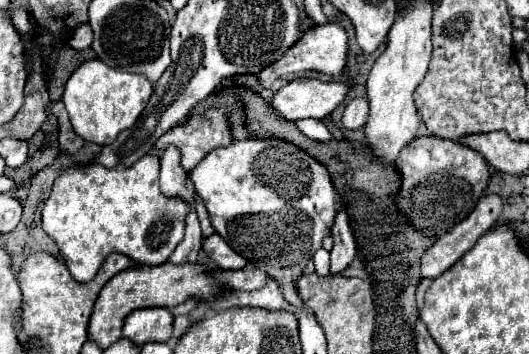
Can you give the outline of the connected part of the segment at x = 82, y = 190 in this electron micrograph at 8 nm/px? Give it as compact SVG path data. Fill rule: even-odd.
M142 156L134 162L130 168L104 168L98 164L90 166L76 166L70 170L64 170L50 192L50 198L44 204L42 210L42 228L44 232L56 242L70 274L78 282L92 280L102 262L108 254L124 254L136 264L164 264L170 254L174 252L174 246L184 236L184 220L188 214L188 206L182 206L176 198L164 198L158 188L158 170L160 160L156 156Z

